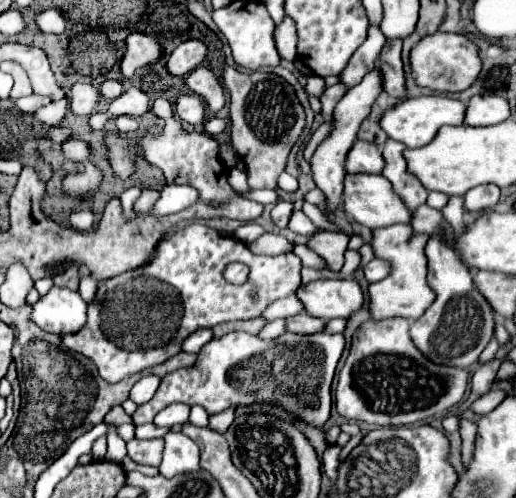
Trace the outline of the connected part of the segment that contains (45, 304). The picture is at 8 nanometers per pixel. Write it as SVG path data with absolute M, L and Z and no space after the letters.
M54 286L32 306L32 320L52 334L76 334L86 324L88 304L68 288Z

